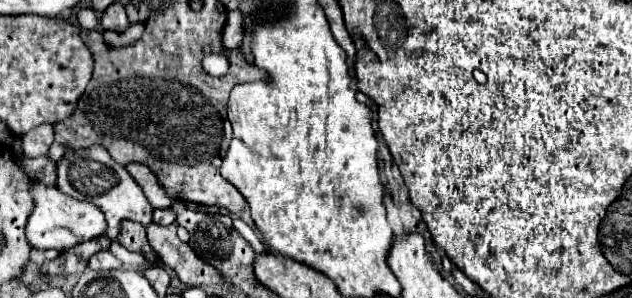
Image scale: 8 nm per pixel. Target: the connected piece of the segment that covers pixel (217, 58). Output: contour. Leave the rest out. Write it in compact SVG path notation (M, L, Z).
M209 54L203 58L203 68L211 76L225 76L229 72L229 60L225 54Z

